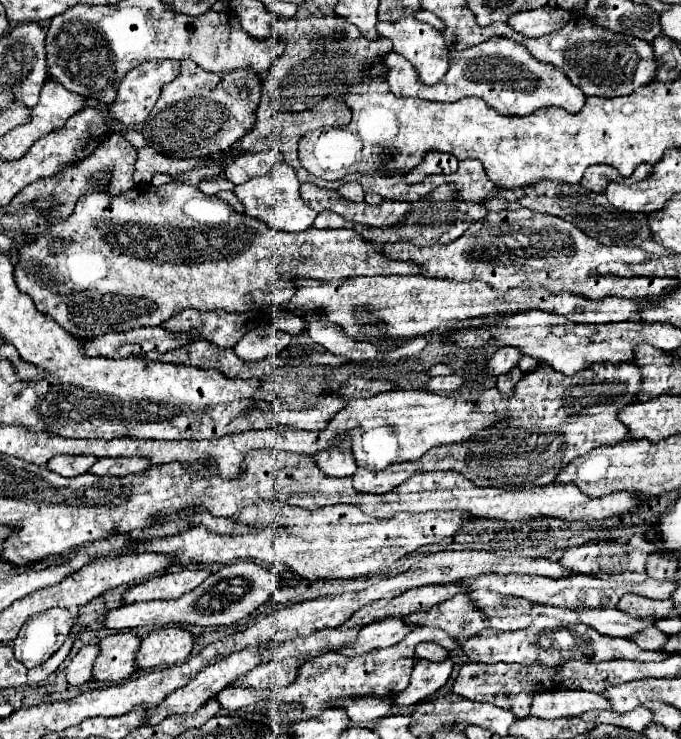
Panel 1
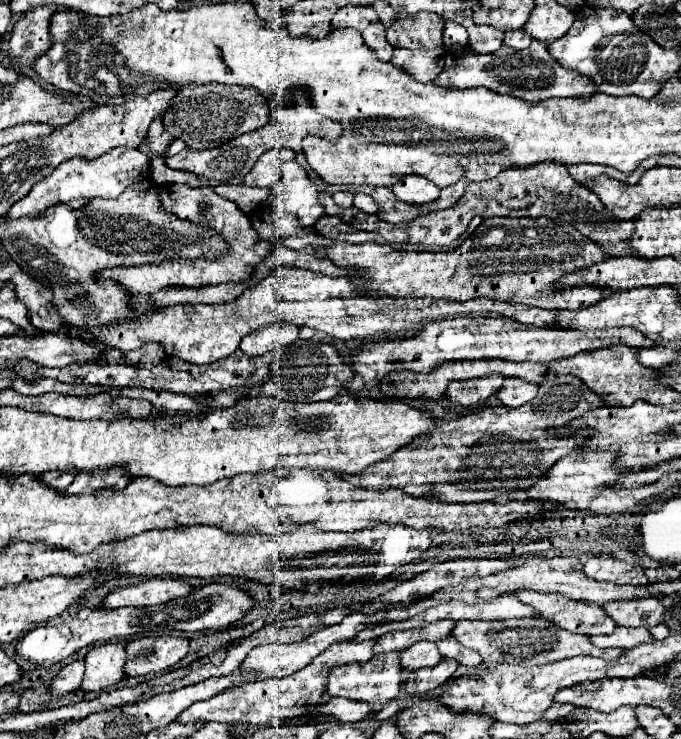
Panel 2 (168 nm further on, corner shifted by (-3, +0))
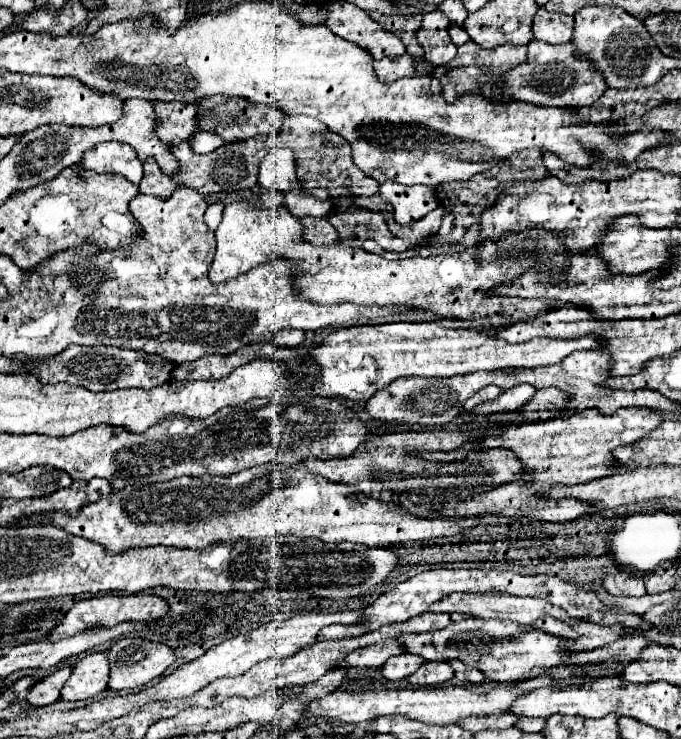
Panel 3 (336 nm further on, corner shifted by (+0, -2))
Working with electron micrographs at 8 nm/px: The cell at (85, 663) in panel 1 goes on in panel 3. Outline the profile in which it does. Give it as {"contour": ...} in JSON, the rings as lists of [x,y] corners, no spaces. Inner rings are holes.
{"contour":[[[62,667],[62,669],[54,671],[52,675],[48,675],[46,679],[38,681],[30,689],[30,693],[26,695],[26,701],[30,701],[30,705],[36,705],[36,707],[50,705],[50,703],[58,701],[60,699],[60,689],[68,681],[70,673],[72,673],[72,667]]]}

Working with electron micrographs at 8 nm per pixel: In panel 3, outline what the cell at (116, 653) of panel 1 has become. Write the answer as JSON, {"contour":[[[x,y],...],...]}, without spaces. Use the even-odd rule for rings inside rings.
{"contour":[[[94,651],[80,659],[64,685],[60,697],[64,701],[84,701],[102,695],[108,689],[110,665],[104,653]]]}

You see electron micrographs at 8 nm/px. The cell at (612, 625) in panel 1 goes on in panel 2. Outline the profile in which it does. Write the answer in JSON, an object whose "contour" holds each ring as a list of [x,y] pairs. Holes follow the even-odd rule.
{"contour":[[[521,591],[517,599],[525,605],[531,605],[541,619],[555,623],[561,629],[583,635],[601,635],[611,633],[617,625],[613,619],[607,619],[607,613],[599,605],[587,605],[579,601],[569,601],[563,595],[547,595],[535,591]]]}

